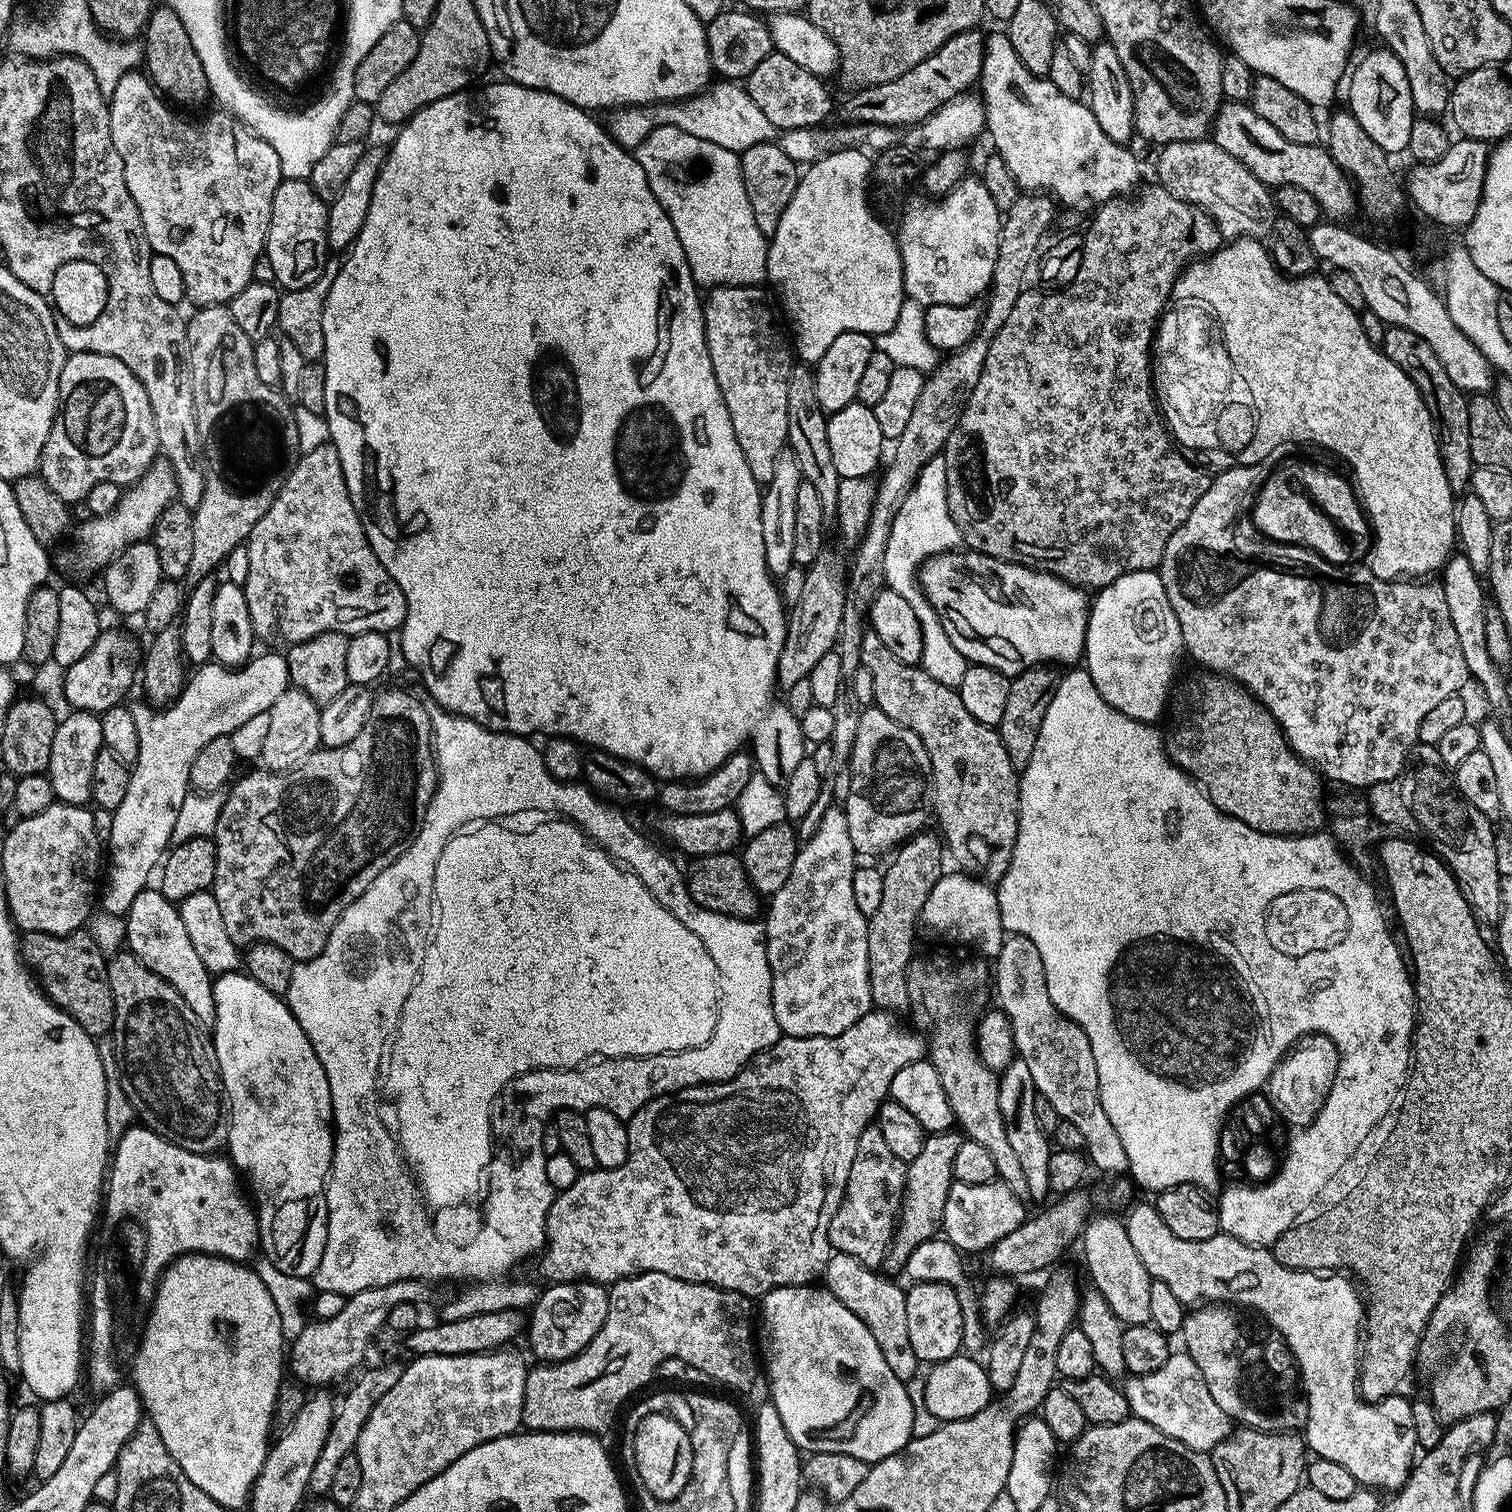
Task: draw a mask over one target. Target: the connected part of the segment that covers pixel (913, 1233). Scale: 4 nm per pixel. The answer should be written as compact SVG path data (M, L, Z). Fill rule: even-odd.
M956 1130L925 1135L918 1158L907 1161L908 1177L904 1183L904 1200L900 1203L900 1218L896 1232L892 1236L892 1244L884 1256L882 1268L885 1273L899 1273L910 1258L910 1254L914 1254L914 1249L922 1246L922 1242L933 1239L941 1231L946 1198L954 1183L954 1157L958 1154L958 1146L962 1146L964 1139L965 1137Z

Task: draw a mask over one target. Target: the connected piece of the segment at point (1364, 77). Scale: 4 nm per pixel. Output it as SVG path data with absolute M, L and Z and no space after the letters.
M1377 46L1373 52L1366 53L1361 58L1360 65L1354 68L1351 69L1350 79L1347 81L1347 107L1354 118L1358 118L1358 126L1362 126L1362 130L1366 130L1370 138L1374 138L1374 142L1383 152L1403 153L1410 142L1410 126L1414 126L1418 113L1412 107L1410 82L1406 82L1406 70L1402 70L1402 62L1398 62L1395 54L1387 48Z

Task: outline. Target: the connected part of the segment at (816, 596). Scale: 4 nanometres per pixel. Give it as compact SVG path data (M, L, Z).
M821 554L813 564L807 565L806 583L802 585L802 594L798 603L788 612L788 629L782 654L778 654L776 684L781 689L794 686L794 682L807 680L810 670L828 652L837 647L842 626L842 614L846 576L829 554Z

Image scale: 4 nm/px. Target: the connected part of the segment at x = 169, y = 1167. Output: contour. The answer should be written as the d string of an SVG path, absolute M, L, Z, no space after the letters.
M128 1127L120 1140L115 1141L106 1172L106 1193L102 1198L104 1253L100 1256L96 1277L90 1280L90 1325L86 1330L86 1384L88 1380L96 1394L121 1387L123 1380L120 1379L123 1376L125 1379L126 1369L140 1349L148 1313L156 1300L156 1285L179 1256L204 1252L207 1256L227 1256L229 1260L248 1262L260 1243L257 1209L247 1195L240 1193L242 1180L231 1159L220 1154L203 1156L182 1150L182 1146L174 1146L174 1142L162 1138L154 1129L139 1127Z

